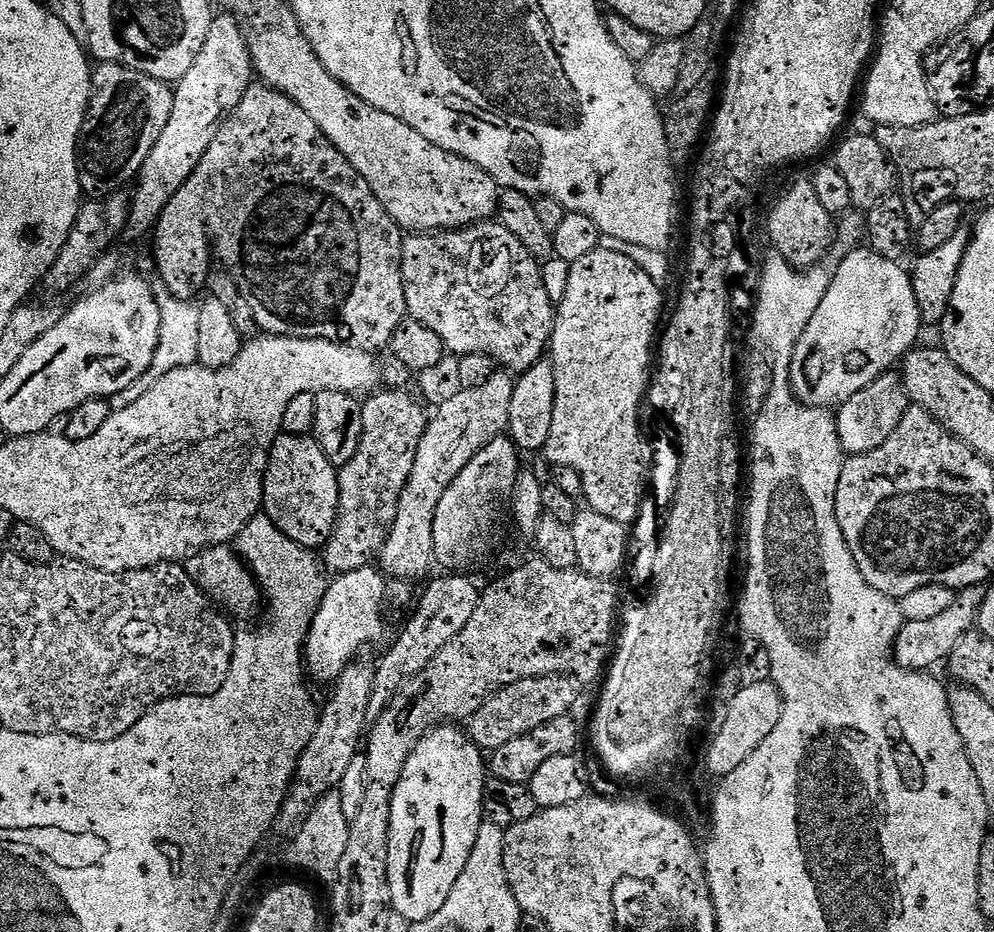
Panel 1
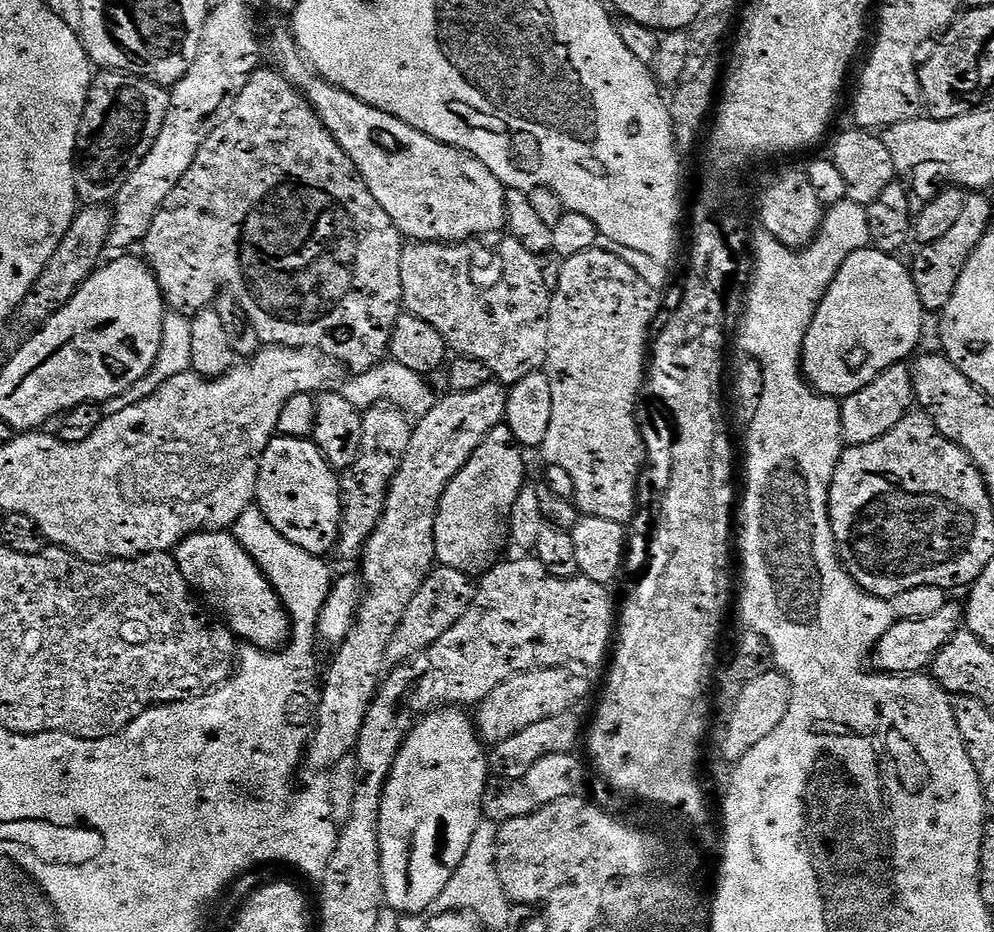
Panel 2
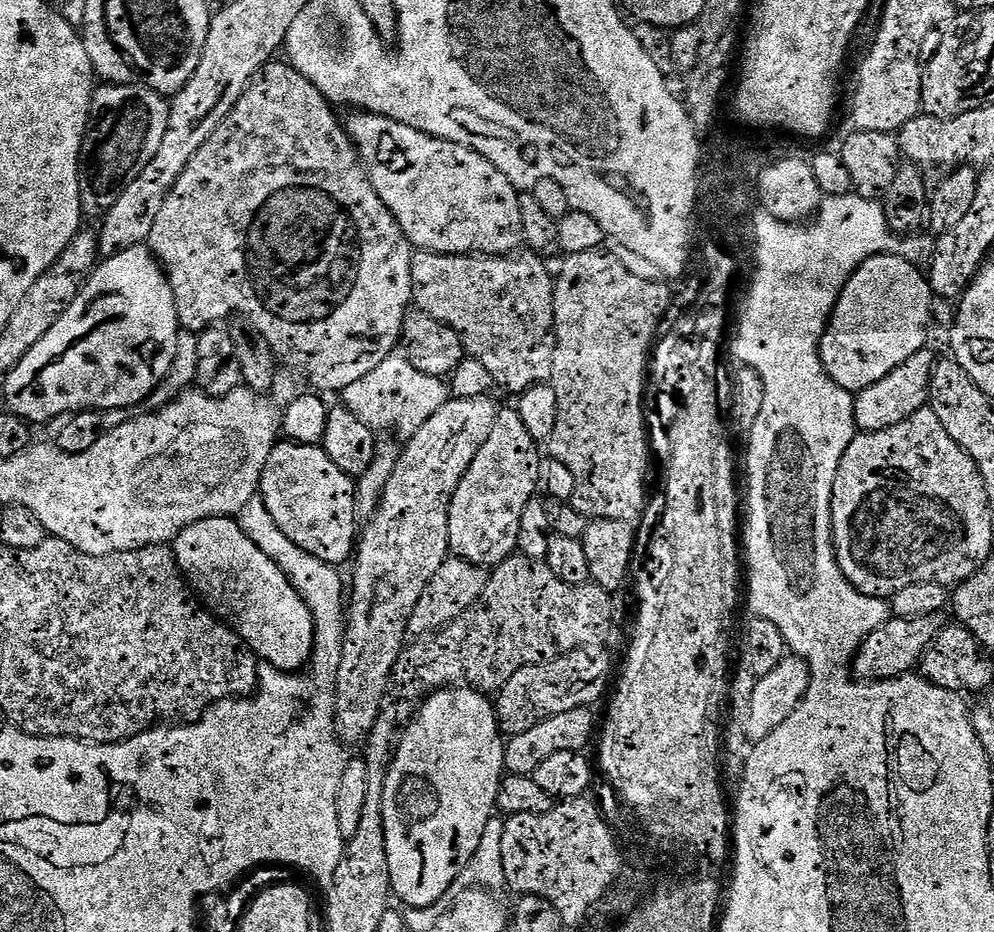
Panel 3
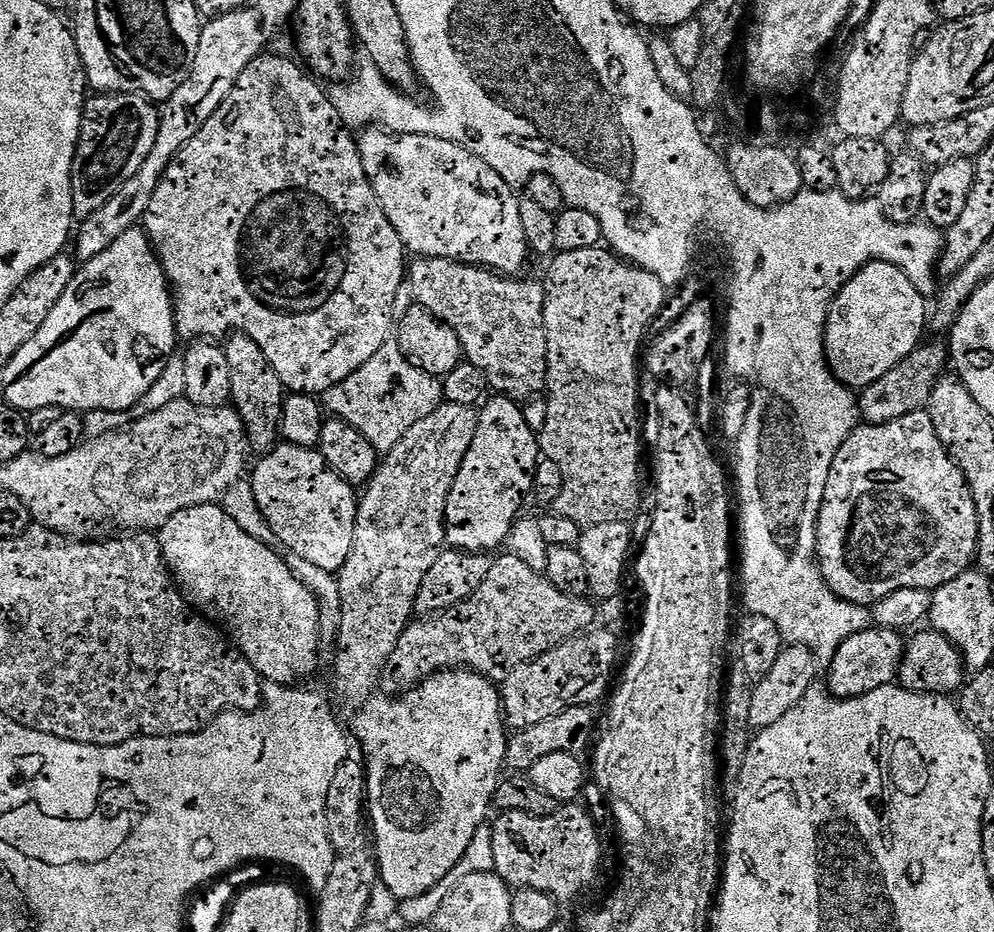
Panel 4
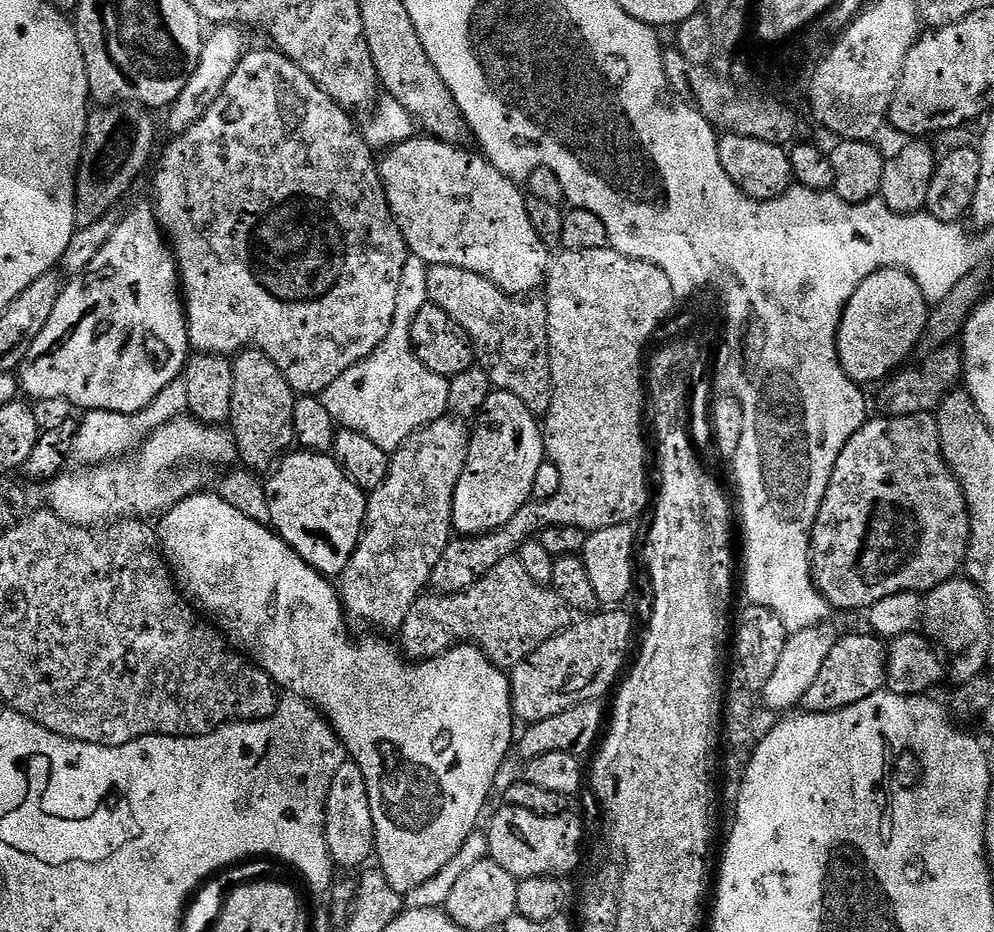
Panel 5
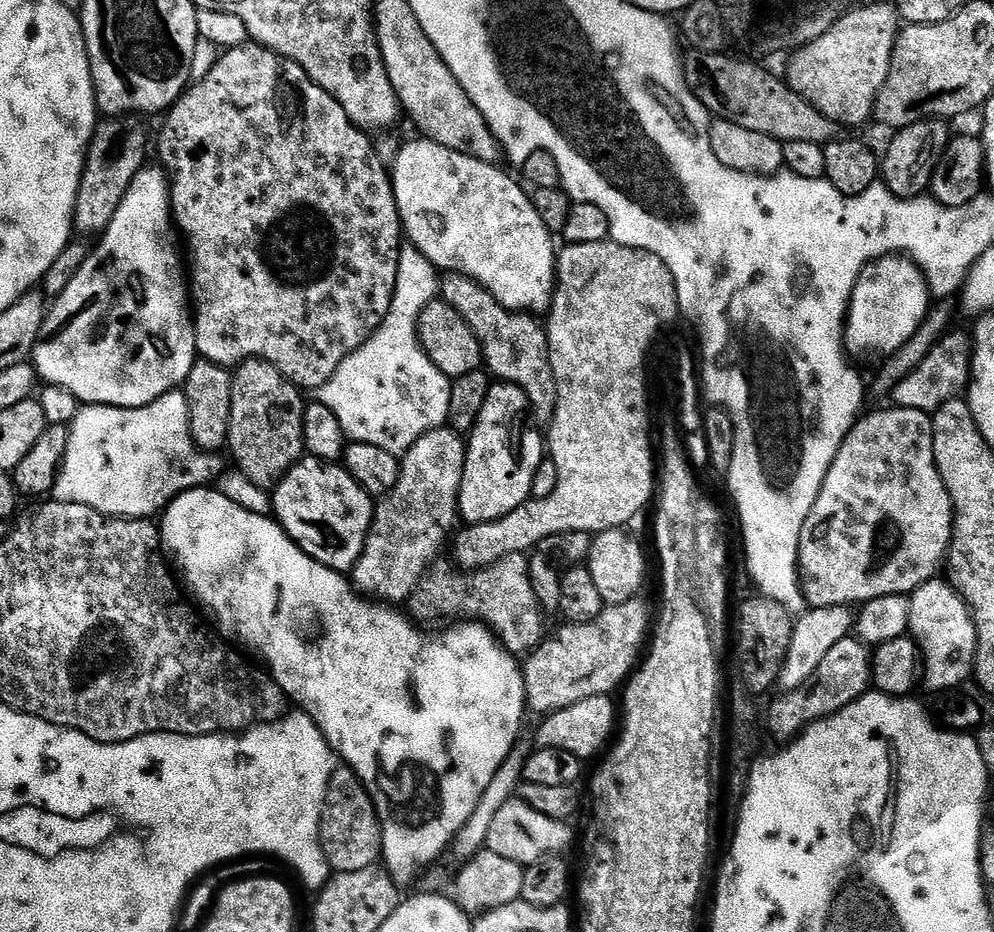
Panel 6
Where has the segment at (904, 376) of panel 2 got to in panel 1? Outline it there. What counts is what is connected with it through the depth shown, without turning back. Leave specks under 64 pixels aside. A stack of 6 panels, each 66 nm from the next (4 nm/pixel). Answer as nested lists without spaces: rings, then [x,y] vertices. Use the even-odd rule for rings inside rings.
[[[885,374],[875,380],[866,390],[858,390],[854,398],[839,405],[836,417],[836,433],[840,445],[848,456],[857,456],[870,450],[878,450],[890,434],[898,430],[902,418],[910,407],[908,391],[904,388],[903,379],[896,374]]]

